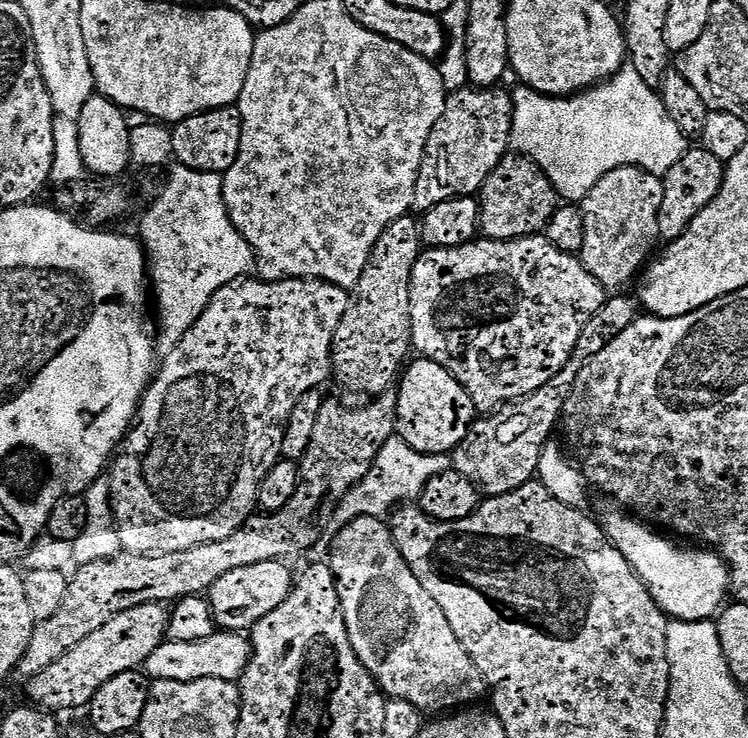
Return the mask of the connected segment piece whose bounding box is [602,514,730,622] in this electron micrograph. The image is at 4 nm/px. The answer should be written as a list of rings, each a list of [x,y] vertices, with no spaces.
[[[628,514],[620,515],[624,516],[612,516],[603,521],[607,539],[635,570],[636,577],[646,586],[665,617],[689,622],[712,620],[725,603],[724,595],[727,597],[730,592],[728,566],[724,560],[711,550],[701,550],[696,546],[679,548],[675,539],[661,534],[655,527],[647,526],[641,519],[634,519]]]

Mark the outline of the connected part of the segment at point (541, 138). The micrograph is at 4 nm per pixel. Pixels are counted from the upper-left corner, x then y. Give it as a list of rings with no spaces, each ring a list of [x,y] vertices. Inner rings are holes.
[[[631,66],[621,67],[620,71],[607,82],[601,82],[587,90],[581,91],[579,94],[569,95],[567,98],[545,96],[539,92],[524,90],[524,93],[522,93],[520,97],[517,95],[514,100],[512,134],[510,137],[511,147],[513,149],[517,148],[517,150],[520,151],[517,153],[527,154],[531,157],[531,159],[542,169],[544,175],[548,177],[548,181],[552,183],[552,187],[556,189],[557,193],[559,193],[563,199],[565,196],[565,198],[568,199],[565,201],[568,202],[583,201],[584,197],[588,195],[588,191],[593,188],[607,172],[612,172],[616,168],[635,166],[643,168],[645,172],[666,174],[680,161],[680,157],[684,155],[686,151],[686,145],[684,145],[684,143],[686,143],[686,137],[675,122],[668,117],[668,111],[664,109],[661,97],[657,95],[657,93],[655,96],[652,92],[655,92],[653,85],[642,82],[642,78],[638,78],[638,74]]]

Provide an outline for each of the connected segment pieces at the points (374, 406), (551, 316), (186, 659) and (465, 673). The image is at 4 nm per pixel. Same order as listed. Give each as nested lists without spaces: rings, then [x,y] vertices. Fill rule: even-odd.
[[[385,394],[373,399],[365,408],[347,408],[340,400],[325,399],[324,405],[318,410],[314,438],[310,438],[308,452],[298,464],[296,489],[290,502],[286,502],[282,510],[267,514],[254,514],[242,527],[234,530],[230,538],[222,538],[222,542],[210,542],[202,546],[194,546],[190,550],[178,550],[174,554],[162,554],[161,556],[117,554],[111,556],[109,560],[79,565],[71,573],[66,598],[62,598],[62,606],[58,606],[58,614],[54,614],[54,618],[49,620],[39,621],[33,627],[30,646],[26,646],[26,654],[22,654],[18,666],[14,669],[15,675],[31,678],[42,674],[46,666],[54,666],[54,662],[58,662],[62,654],[74,650],[74,646],[78,646],[82,638],[94,634],[94,630],[106,626],[110,618],[114,618],[116,614],[122,614],[124,610],[134,610],[134,606],[146,606],[147,604],[167,605],[169,602],[184,600],[188,596],[200,596],[207,593],[208,589],[214,586],[214,582],[222,578],[222,574],[230,574],[230,570],[242,570],[242,566],[254,566],[258,562],[287,561],[288,556],[310,551],[319,542],[324,527],[329,527],[336,507],[340,505],[340,499],[355,484],[362,482],[362,478],[366,478],[370,466],[376,460],[376,455],[388,440],[393,439],[396,431],[396,401],[391,395]]]
[[[547,235],[522,236],[519,240],[490,240],[477,238],[467,244],[460,244],[456,248],[428,248],[421,251],[412,267],[412,281],[410,282],[410,322],[412,323],[412,347],[425,360],[438,362],[460,383],[470,394],[472,404],[477,413],[491,414],[525,396],[534,394],[542,386],[549,384],[553,378],[573,359],[576,343],[581,343],[584,328],[602,310],[606,299],[604,289],[580,263],[571,252],[564,252],[554,247]]]
[[[216,630],[201,641],[178,642],[168,640],[160,644],[150,658],[146,658],[142,672],[149,681],[194,682],[202,678],[222,678],[233,682],[244,675],[248,660],[252,656],[249,641],[239,632]]]
[[[363,516],[335,534],[330,567],[338,586],[340,609],[346,622],[350,646],[358,662],[362,662],[365,670],[376,680],[380,691],[385,697],[405,700],[421,714],[448,714],[475,705],[472,703],[483,692],[485,695],[484,679],[473,666],[470,654],[466,654],[458,638],[454,638],[454,630],[450,630],[450,622],[446,622],[442,606],[438,606],[438,602],[434,602],[434,598],[422,590],[422,582],[418,582],[410,566],[406,566],[389,525],[381,517]]]

